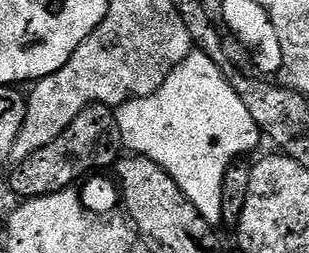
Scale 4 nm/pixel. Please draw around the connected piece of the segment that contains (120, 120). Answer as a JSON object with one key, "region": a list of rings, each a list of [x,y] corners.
{"region":[[[193,49],[191,54],[166,76],[162,88],[145,98],[135,98],[129,102],[115,107],[116,133],[119,141],[124,142],[125,151],[133,155],[148,157],[158,164],[173,178],[178,188],[185,193],[194,208],[206,220],[208,225],[216,228],[222,223],[222,176],[232,166],[232,163],[243,159],[244,154],[248,154],[259,142],[262,142],[262,135],[258,127],[254,124],[246,104],[242,104],[242,99],[238,97],[238,92],[230,88],[226,76],[214,64],[214,60],[209,60],[201,50]]]}

